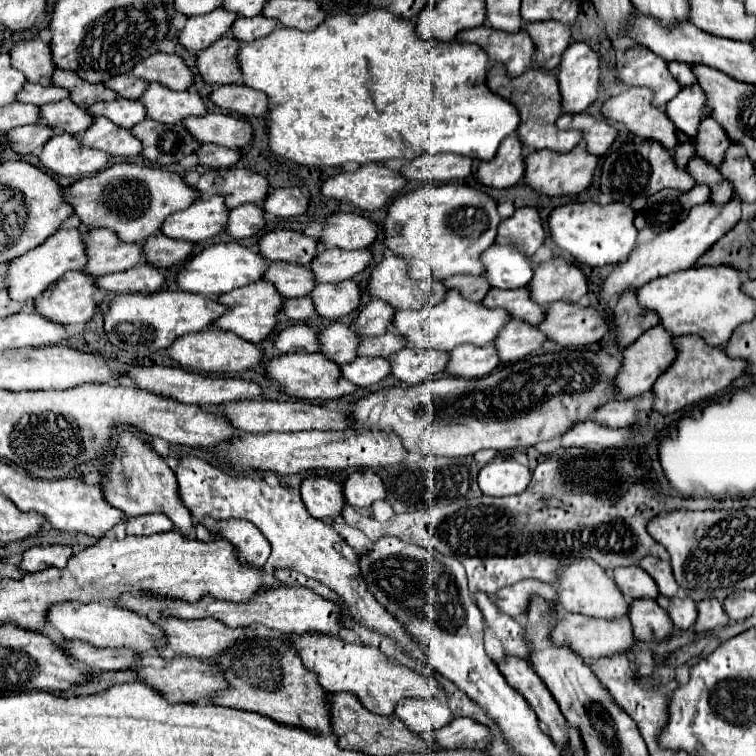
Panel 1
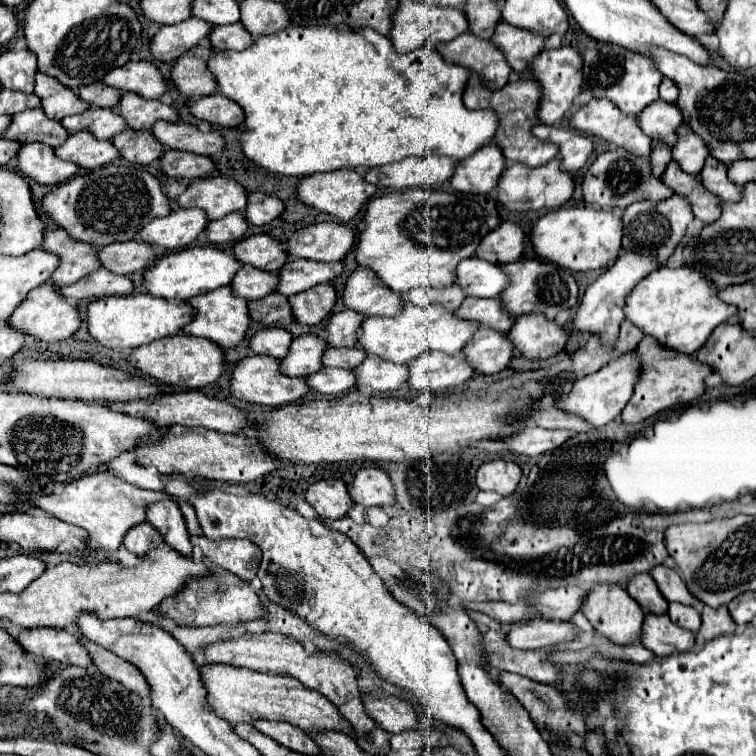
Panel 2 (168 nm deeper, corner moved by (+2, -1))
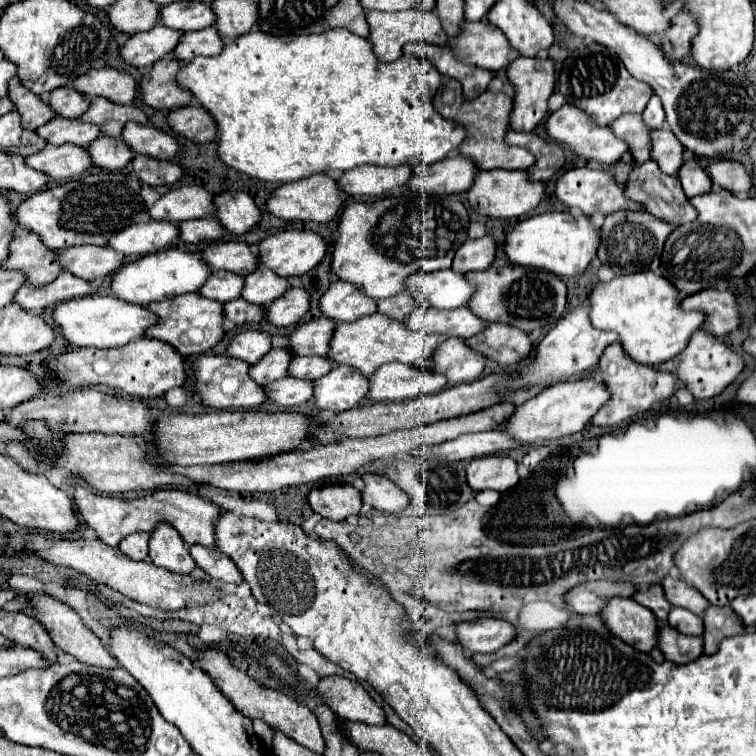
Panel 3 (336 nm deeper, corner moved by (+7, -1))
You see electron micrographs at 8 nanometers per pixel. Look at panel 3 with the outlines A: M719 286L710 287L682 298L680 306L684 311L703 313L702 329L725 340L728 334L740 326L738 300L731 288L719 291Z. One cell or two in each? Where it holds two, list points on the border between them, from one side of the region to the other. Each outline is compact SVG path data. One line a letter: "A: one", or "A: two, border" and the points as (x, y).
A: one

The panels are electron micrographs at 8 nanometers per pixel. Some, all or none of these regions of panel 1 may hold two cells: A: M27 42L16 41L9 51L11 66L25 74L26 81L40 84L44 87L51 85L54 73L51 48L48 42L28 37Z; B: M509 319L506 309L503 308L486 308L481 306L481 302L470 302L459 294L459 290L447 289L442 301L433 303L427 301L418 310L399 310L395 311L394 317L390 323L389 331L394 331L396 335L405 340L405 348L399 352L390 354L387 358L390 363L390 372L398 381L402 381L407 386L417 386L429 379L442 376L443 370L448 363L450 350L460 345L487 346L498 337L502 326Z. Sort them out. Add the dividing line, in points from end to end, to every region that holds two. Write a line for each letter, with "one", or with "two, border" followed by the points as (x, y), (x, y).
A: one
B: two, border (405, 347), (443, 350), (448, 353)

